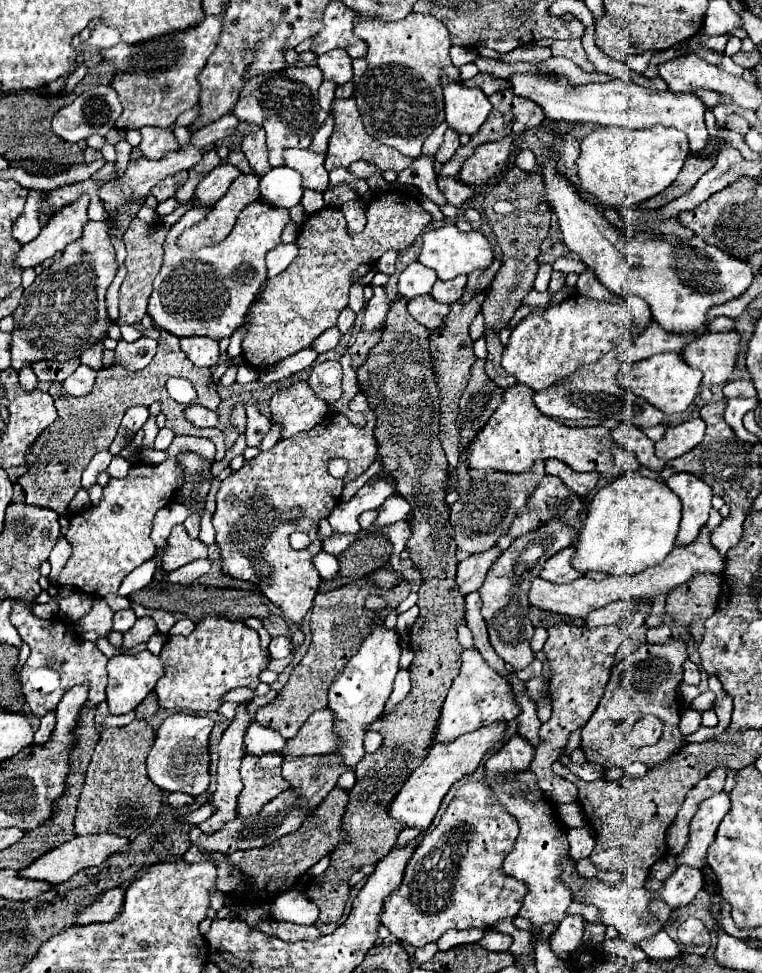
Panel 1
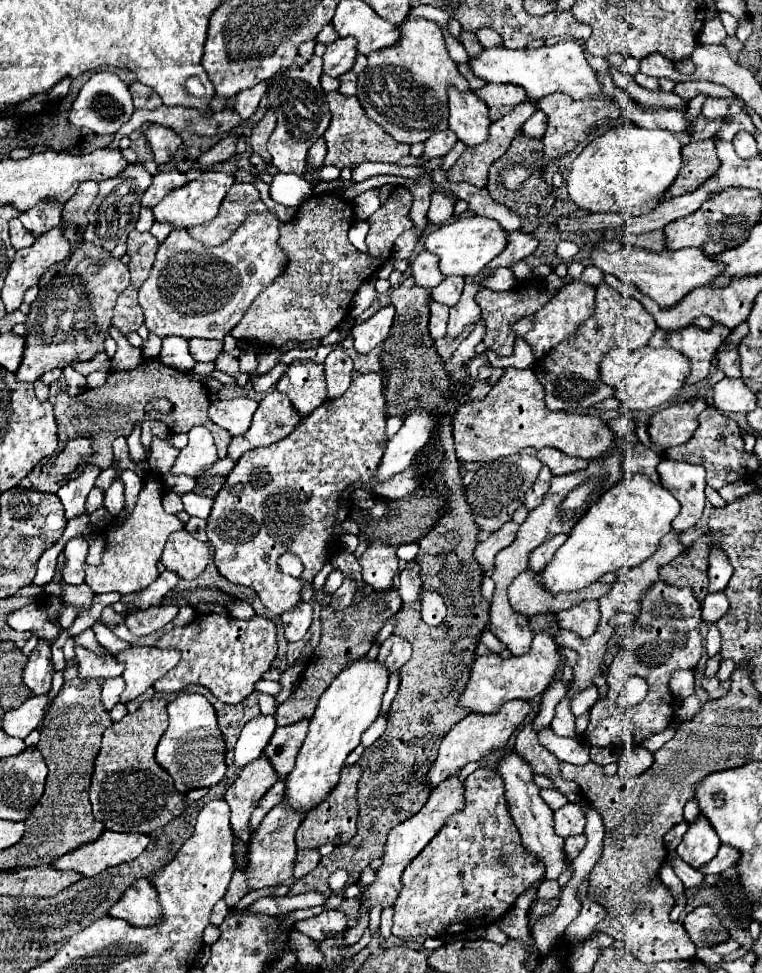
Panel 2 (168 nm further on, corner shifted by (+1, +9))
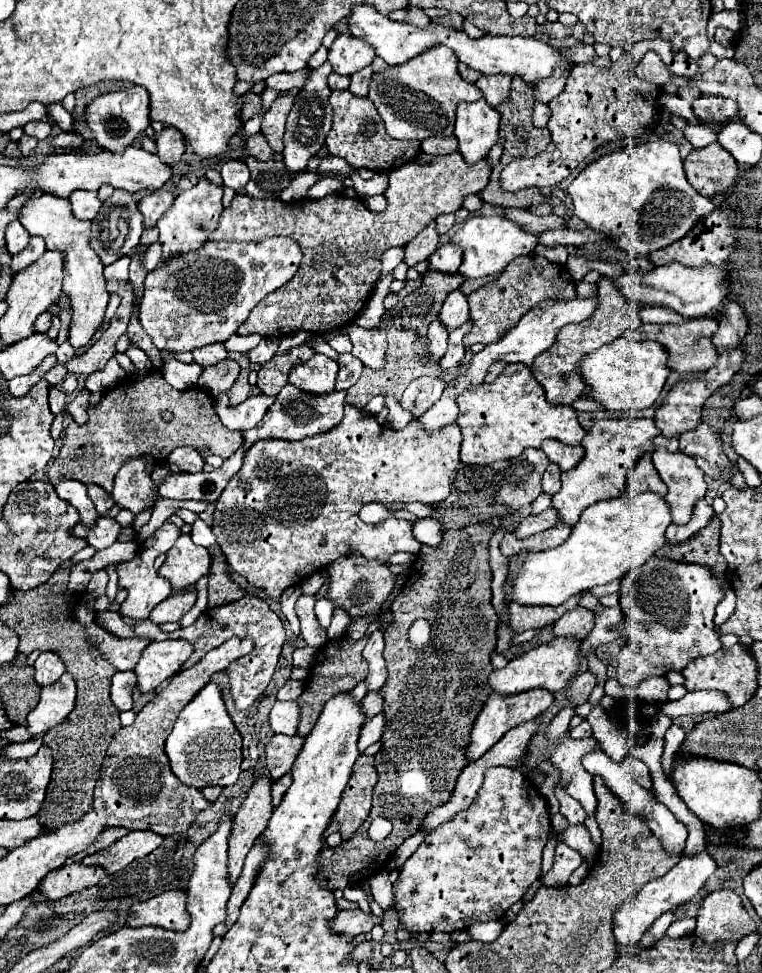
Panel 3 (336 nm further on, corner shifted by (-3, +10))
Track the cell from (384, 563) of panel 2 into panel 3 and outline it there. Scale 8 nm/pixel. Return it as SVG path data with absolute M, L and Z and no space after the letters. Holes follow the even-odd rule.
M346 406L344 420L328 434L296 442L260 440L252 444L244 454L240 472L226 484L222 496L216 500L212 524L214 536L226 554L230 568L256 588L262 588L272 600L280 600L288 586L300 584L336 558L352 552L382 562L388 562L398 550L418 554L420 542L412 536L412 522L390 516L378 524L364 524L358 518L358 512L370 502L380 502L390 510L392 504L446 500L450 494L450 474L460 464L460 444L462 434L456 422L442 426L436 432L424 430L418 420L412 420L402 430L392 430L390 426L378 424L374 416L366 416L362 410Z

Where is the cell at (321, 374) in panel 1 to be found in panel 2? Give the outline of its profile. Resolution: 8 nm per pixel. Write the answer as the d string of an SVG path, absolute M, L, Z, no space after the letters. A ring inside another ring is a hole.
M334 349L324 361L324 373L328 399L336 399L346 393L352 381L352 359L342 349Z

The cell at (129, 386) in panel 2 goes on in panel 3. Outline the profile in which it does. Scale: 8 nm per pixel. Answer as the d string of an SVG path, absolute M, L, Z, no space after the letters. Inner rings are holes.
M148 374L144 380L126 380L122 386L106 392L102 396L100 406L94 410L88 410L88 416L90 416L88 424L78 426L76 422L72 422L70 428L66 430L64 446L62 446L58 458L54 458L54 464L50 466L50 472L48 472L50 484L58 484L62 478L64 480L72 478L72 480L78 480L84 484L88 484L88 482L98 484L100 488L104 488L110 494L116 470L120 470L120 466L124 462L128 462L128 458L152 456L156 462L166 462L170 452L178 446L192 446L196 450L208 450L210 454L228 458L242 444L242 432L234 432L234 430L228 430L226 426L222 426L222 422L214 410L214 400L204 390L176 390L160 374ZM162 412L170 412L172 420L166 422L162 418Z

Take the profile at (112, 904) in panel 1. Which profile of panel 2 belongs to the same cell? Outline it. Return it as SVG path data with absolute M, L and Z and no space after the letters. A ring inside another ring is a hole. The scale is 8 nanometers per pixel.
M136 879L136 883L132 883L132 887L128 887L128 891L124 891L124 895L110 907L108 915L138 927L154 925L160 917L160 907L152 883L146 879Z

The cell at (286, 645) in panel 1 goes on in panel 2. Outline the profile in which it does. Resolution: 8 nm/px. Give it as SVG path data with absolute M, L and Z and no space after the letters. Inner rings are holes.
M300 603L294 609L282 613L282 625L284 625L284 637L286 643L300 641L312 623L312 607L310 603Z

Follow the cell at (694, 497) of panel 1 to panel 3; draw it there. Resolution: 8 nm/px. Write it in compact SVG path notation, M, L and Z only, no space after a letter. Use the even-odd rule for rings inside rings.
M656 448L652 452L652 462L668 486L666 502L672 510L672 522L686 524L692 516L694 504L706 494L704 472L692 458L682 452L668 452L666 448Z

